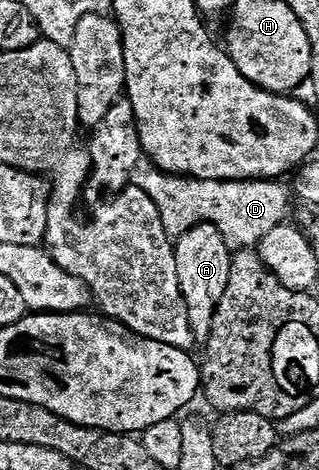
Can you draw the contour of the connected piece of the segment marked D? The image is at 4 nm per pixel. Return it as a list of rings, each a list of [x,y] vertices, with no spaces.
[[[140,168],[133,175],[134,185],[143,189],[157,204],[157,212],[161,212],[161,220],[165,224],[165,232],[173,240],[178,240],[194,226],[207,223],[215,225],[225,244],[232,251],[238,252],[244,248],[258,247],[259,242],[273,228],[284,225],[288,221],[287,213],[291,210],[293,190],[290,185],[282,186],[279,180],[252,180],[250,182],[218,182],[217,180],[201,180],[200,178],[185,178],[177,174],[166,174],[158,168]]]

